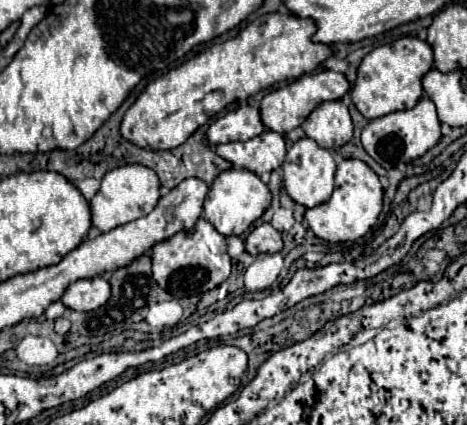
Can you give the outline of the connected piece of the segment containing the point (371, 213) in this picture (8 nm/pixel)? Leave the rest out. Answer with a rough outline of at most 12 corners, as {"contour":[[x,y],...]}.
{"contour":[[341,160],[331,198],[305,212],[317,238],[363,238],[383,210],[379,176]]}

